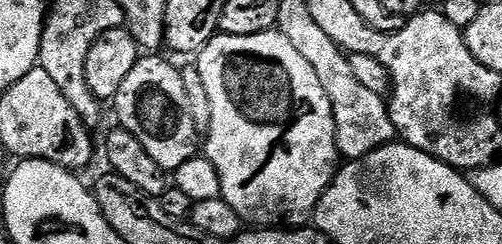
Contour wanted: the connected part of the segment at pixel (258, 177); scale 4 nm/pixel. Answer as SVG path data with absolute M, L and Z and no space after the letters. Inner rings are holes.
M277 29L268 32L260 32L256 36L232 36L221 32L214 35L214 39L196 55L196 65L200 72L200 80L204 80L204 92L208 92L210 101L210 111L212 112L212 124L210 133L204 138L204 154L209 158L211 164L215 166L219 174L219 184L221 186L221 197L241 216L243 223L254 228L302 228L311 221L314 209L318 207L318 201L322 194L334 181L336 165L334 161L339 161L338 141L336 140L336 128L334 127L334 113L316 76L312 69L312 64L292 48L292 43L283 34L279 34Z

